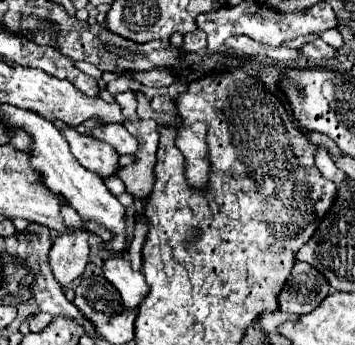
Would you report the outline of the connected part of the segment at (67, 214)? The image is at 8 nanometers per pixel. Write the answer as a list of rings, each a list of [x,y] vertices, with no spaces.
[[[58,195],[58,199],[62,199],[62,217],[66,227],[70,227],[70,231],[54,239],[54,245],[50,249],[50,267],[56,281],[64,287],[70,281],[74,281],[78,275],[82,275],[88,263],[90,233],[82,227],[82,219],[74,211],[74,207],[66,203],[66,197]]]

